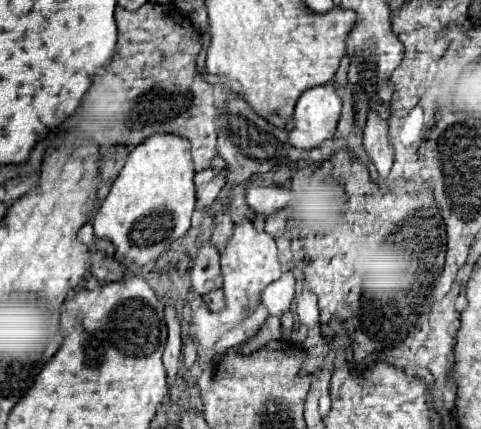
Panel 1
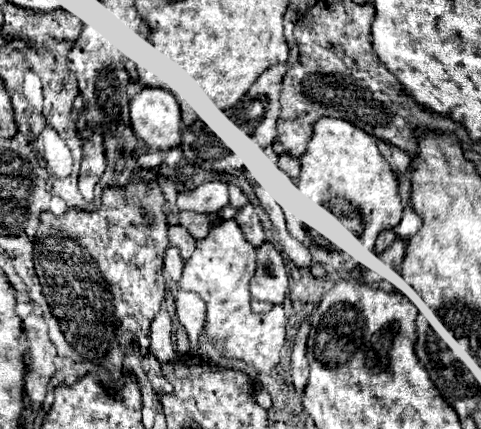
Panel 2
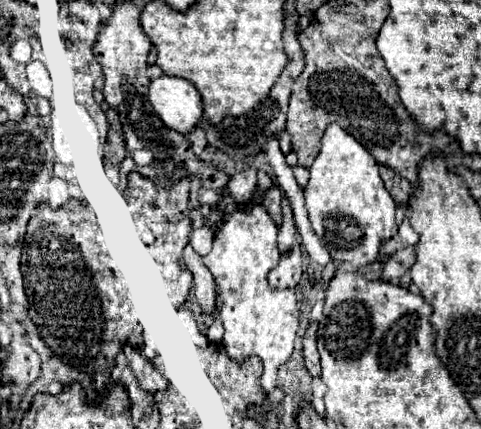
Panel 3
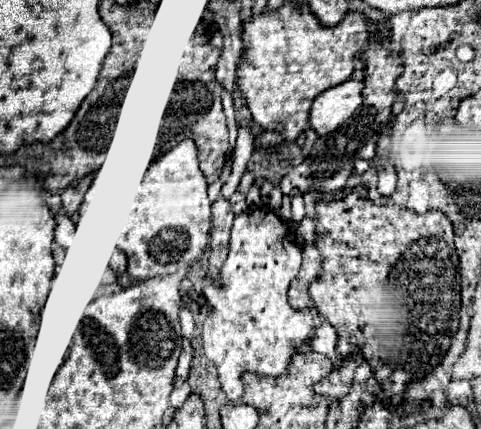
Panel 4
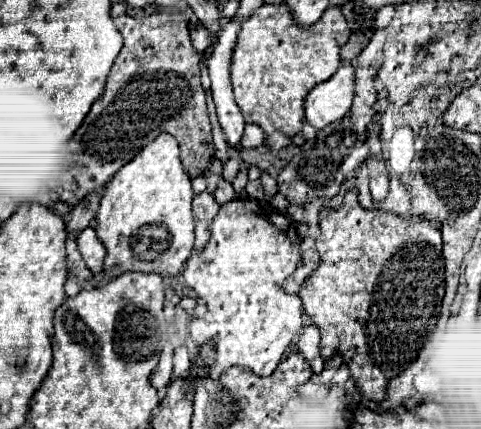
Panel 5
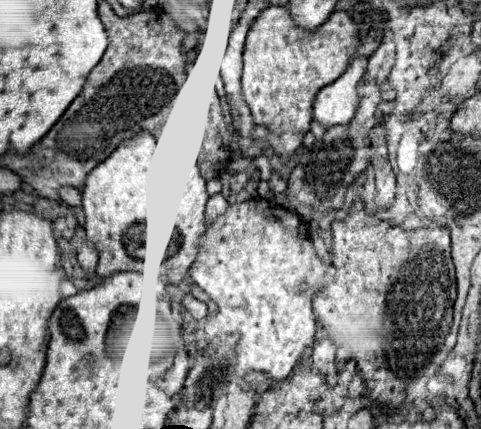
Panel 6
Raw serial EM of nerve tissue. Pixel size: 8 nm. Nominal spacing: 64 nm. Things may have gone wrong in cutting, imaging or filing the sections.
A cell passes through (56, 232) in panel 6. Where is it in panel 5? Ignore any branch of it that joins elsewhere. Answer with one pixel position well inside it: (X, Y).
(79, 220)

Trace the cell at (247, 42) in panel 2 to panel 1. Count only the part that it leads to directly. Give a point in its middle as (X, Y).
(263, 33)

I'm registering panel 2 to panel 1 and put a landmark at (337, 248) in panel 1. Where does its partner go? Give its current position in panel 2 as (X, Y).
(134, 259)

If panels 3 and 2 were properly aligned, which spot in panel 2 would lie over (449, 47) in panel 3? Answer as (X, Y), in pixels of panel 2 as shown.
(437, 53)

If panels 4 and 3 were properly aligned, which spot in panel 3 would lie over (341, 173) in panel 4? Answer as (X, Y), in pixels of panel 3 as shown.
(157, 166)

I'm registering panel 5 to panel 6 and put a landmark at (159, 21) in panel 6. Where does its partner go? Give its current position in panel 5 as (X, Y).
(171, 23)

